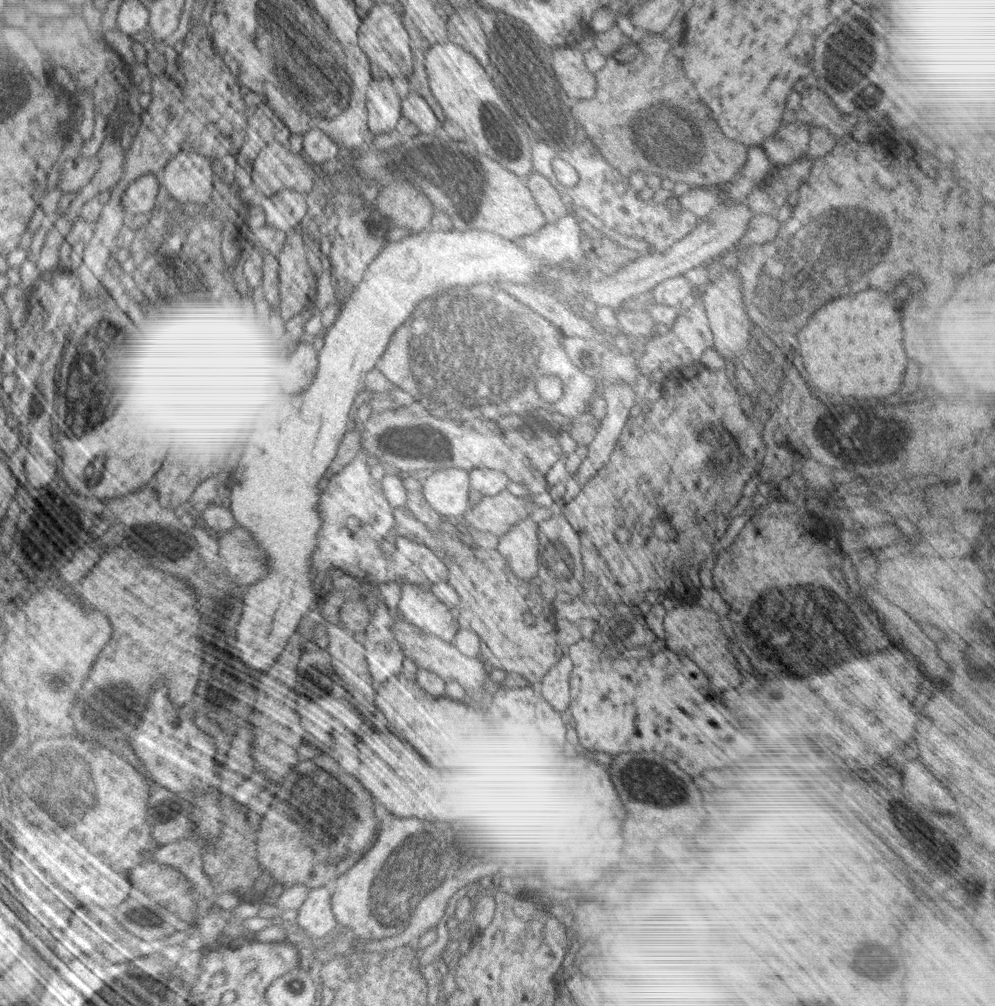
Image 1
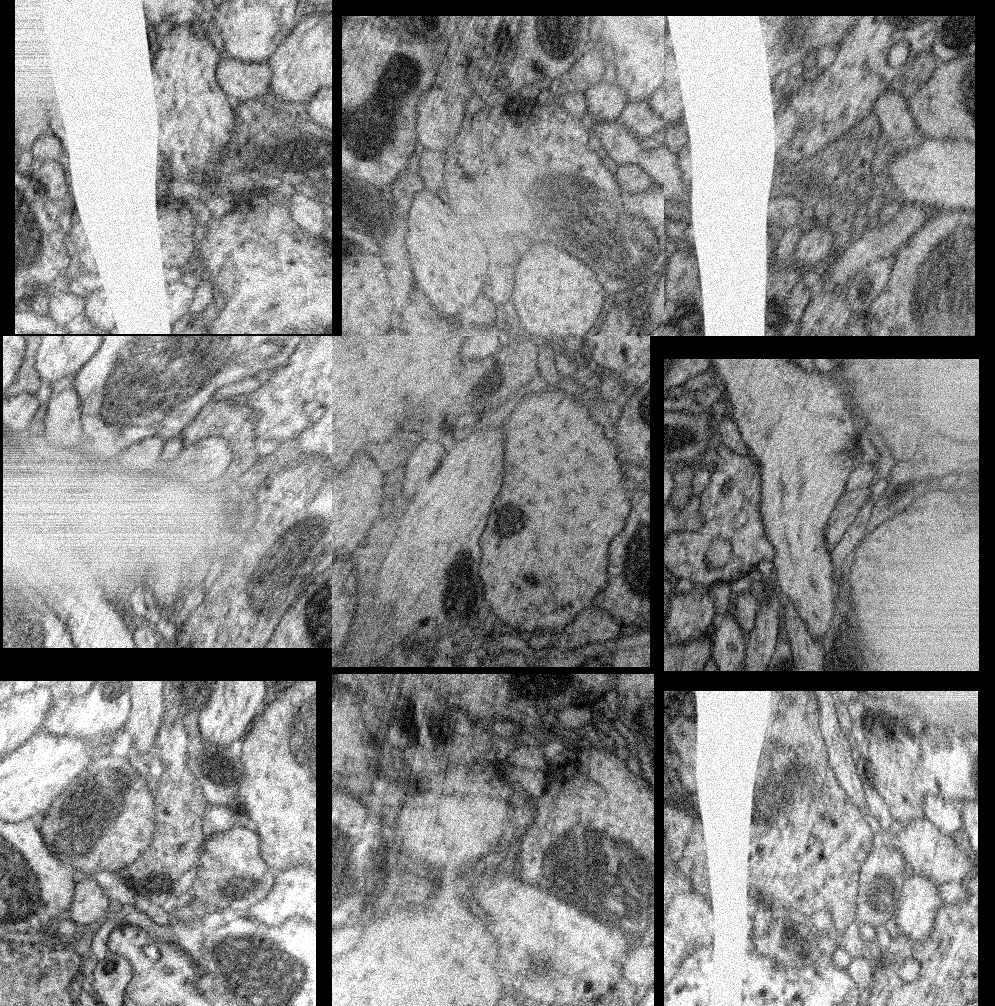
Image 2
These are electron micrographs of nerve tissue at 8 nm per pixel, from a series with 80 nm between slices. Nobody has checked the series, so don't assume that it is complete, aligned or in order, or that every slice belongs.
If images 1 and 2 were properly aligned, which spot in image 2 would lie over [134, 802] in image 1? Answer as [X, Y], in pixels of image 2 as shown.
[259, 762]

